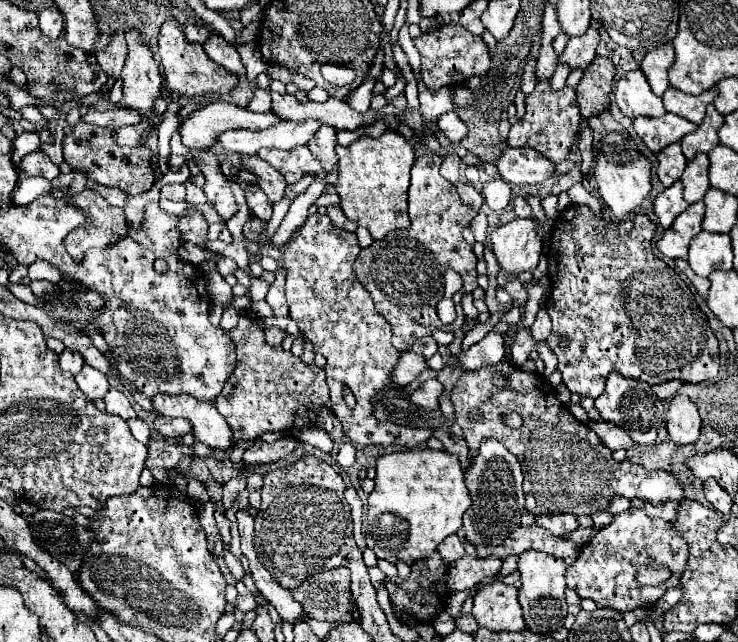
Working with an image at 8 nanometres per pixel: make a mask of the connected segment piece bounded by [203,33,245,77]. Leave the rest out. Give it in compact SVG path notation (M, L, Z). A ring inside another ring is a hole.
M213 33L207 41L205 41L205 53L217 63L223 65L227 71L231 71L233 75L245 75L245 65L241 63L241 57L237 53L237 49L233 45L229 45L221 35Z

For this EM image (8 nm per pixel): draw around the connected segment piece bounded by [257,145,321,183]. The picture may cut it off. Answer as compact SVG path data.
M299 145L291 151L263 149L257 155L265 159L271 167L279 169L287 183L297 183L303 175L321 171L321 161L309 151L309 145Z

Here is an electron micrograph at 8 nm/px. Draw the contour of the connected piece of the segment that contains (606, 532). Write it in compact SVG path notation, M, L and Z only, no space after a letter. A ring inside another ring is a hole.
M631 507L615 515L613 523L599 529L591 543L581 547L577 561L567 567L567 587L573 589L581 599L593 599L601 607L613 607L621 613L633 611L635 607L651 609L657 599L671 587L677 587L683 563L687 561L687 543L671 531L671 523L663 519L651 519L643 509ZM641 567L669 569L671 577L659 585L641 587L635 579Z

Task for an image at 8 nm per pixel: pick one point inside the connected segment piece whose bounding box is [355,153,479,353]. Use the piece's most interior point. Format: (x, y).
(404, 274)

